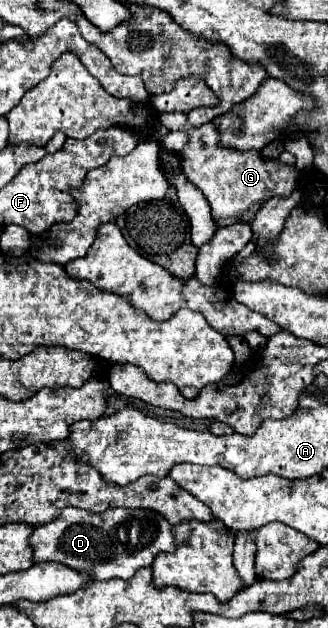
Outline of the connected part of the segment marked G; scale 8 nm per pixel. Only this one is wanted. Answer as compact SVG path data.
M162 113L160 121L170 129L186 129L190 135L188 145L180 155L184 155L184 163L188 163L188 181L194 183L206 197L212 207L212 219L242 219L244 213L254 205L262 205L272 197L288 197L294 187L300 171L296 167L282 165L278 159L264 161L258 151L220 151L216 143L220 143L220 135L216 135L212 123L190 127L186 123L186 113Z

